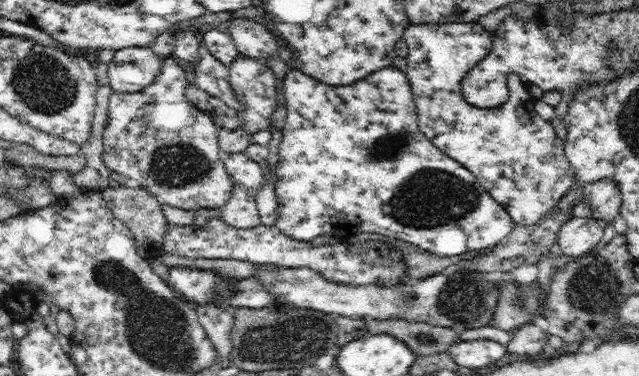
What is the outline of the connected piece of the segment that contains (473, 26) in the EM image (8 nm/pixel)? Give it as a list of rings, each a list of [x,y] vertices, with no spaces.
[[[478,23],[410,24],[404,30],[403,38],[408,46],[405,73],[411,84],[420,132],[444,154],[468,169],[484,190],[508,211],[516,224],[537,224],[549,215],[560,198],[570,190],[573,168],[565,155],[565,145],[557,138],[552,123],[543,120],[534,111],[537,100],[530,95],[528,81],[514,73],[508,76],[509,98],[496,108],[478,108],[468,103],[462,94],[462,79],[490,52],[493,40],[490,32]]]

